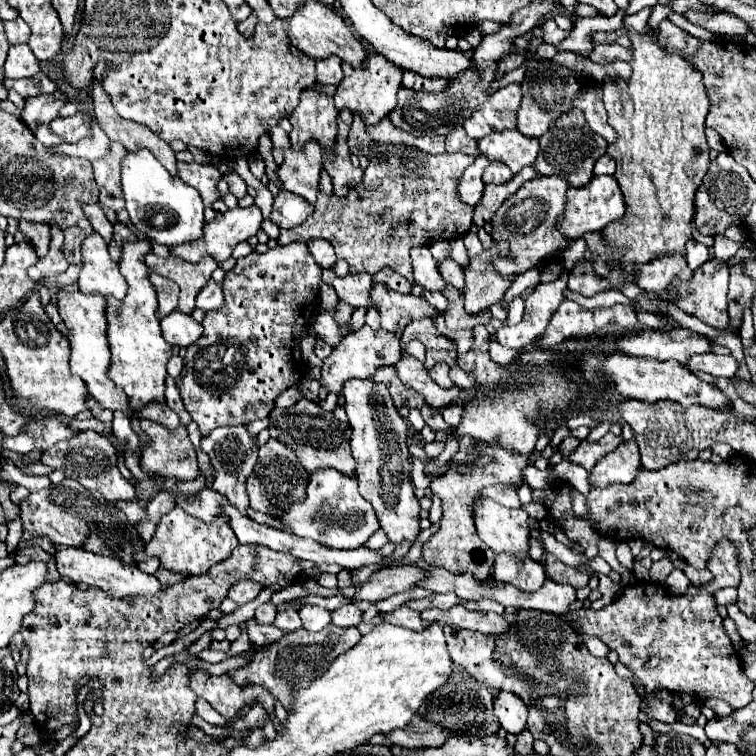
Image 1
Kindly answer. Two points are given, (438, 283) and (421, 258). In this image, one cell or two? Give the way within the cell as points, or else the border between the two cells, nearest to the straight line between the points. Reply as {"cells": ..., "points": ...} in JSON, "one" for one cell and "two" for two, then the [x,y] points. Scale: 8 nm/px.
{"cells":"one","points":[[428,272]]}

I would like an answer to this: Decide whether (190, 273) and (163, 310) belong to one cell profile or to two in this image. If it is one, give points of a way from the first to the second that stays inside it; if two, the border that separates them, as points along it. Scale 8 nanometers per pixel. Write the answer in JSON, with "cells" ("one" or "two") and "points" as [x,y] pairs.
{"cells":"two","points":[[149,271],[157,272],[178,284],[180,295],[177,309]]}

